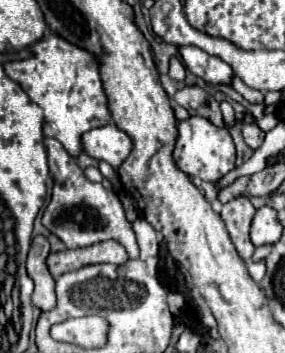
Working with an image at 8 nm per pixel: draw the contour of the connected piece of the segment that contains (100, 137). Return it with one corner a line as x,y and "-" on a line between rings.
110,122
102,128
94,128
82,134
82,148
88,156
96,160
104,160
110,166
114,166
118,175
118,166
126,160
126,156
132,150
132,140
128,138
128,134
116,128
114,122

